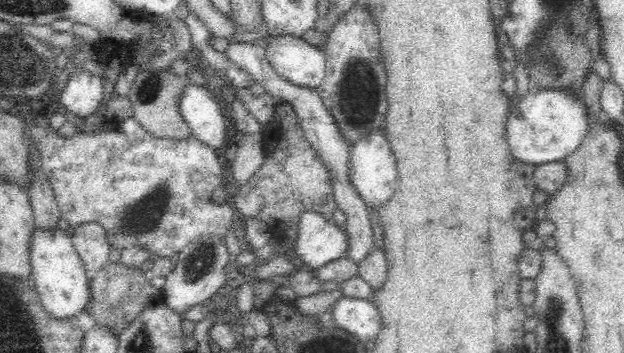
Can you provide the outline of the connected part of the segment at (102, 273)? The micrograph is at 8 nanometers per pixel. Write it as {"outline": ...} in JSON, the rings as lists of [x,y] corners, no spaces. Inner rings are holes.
{"outline":[[[107,263],[101,270],[90,276],[89,302],[85,306],[87,312],[95,322],[95,326],[107,327],[117,337],[129,326],[129,323],[145,307],[161,301],[163,289],[153,287],[148,280],[150,274],[143,273],[141,268],[124,266],[122,263]]]}

